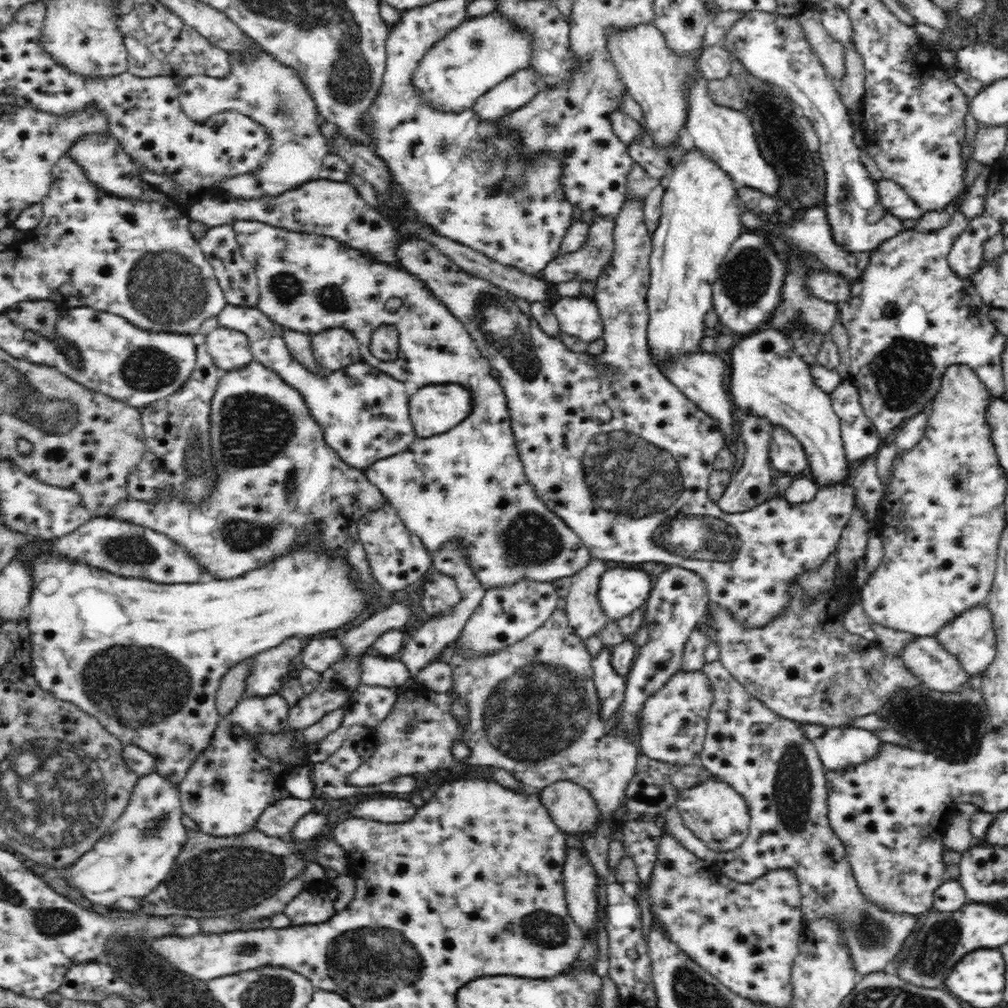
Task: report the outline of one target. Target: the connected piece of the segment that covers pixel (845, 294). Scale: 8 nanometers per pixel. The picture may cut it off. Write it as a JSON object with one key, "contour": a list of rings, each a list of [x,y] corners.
{"contour":[[[814,269],[806,281],[809,291],[823,301],[832,302],[835,305],[846,302],[850,298],[850,288],[853,284],[838,274]]]}

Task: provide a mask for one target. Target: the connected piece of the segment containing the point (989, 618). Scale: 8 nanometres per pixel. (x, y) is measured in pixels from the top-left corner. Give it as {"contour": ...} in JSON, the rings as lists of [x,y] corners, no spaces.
{"contour":[[[986,604],[976,605],[959,614],[954,620],[943,625],[934,636],[951,655],[954,655],[962,668],[971,676],[984,673],[996,654],[996,637],[993,629],[993,613]]]}

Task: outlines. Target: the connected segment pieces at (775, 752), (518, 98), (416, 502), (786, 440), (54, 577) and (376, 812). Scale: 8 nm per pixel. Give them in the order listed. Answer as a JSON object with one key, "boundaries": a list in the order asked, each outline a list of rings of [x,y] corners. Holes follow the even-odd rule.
{"boundaries":[[[[719,661],[706,663],[702,670],[713,687],[714,702],[709,710],[707,735],[702,750],[698,754],[698,764],[711,774],[726,781],[743,798],[749,809],[750,823],[748,838],[730,852],[714,852],[700,841],[683,824],[679,811],[668,808],[666,812],[667,833],[680,841],[680,844],[693,852],[701,860],[713,861],[728,879],[746,884],[777,869],[791,869],[798,878],[801,890],[801,909],[803,922],[809,923],[821,918],[830,919],[837,924],[842,934],[844,947],[848,949],[852,967],[857,976],[885,973],[889,964],[894,966],[902,945],[915,932],[918,915],[892,912],[875,906],[864,898],[857,880],[851,870],[842,841],[836,837],[829,824],[827,798],[829,785],[824,778],[823,764],[820,762],[814,743],[805,736],[803,724],[778,716],[770,711],[762,701],[754,699],[746,691],[741,681],[737,681],[729,670]]],[[[534,68],[519,70],[483,93],[473,113],[482,121],[496,121],[528,104],[546,85]]],[[[237,220],[233,222],[236,238],[239,244],[239,250],[244,258],[256,271],[259,282],[259,301],[256,307],[263,314],[271,317],[271,321],[278,328],[285,331],[295,331],[306,335],[317,334],[332,328],[344,328],[354,335],[359,345],[361,358],[369,365],[373,365],[379,372],[384,372],[395,380],[405,382],[413,382],[418,388],[424,388],[427,385],[434,384],[460,384],[466,391],[470,391],[472,398],[470,399],[470,412],[460,424],[455,425],[448,432],[441,435],[429,436],[428,438],[416,437],[413,444],[403,452],[396,453],[394,456],[387,457],[384,460],[378,460],[364,469],[366,479],[370,481],[385,498],[391,502],[396,508],[400,520],[406,525],[406,528],[413,532],[416,536],[420,536],[421,541],[431,554],[442,548],[450,538],[456,538],[467,548],[469,554],[469,563],[475,570],[475,575],[482,583],[485,590],[490,588],[498,588],[516,584],[521,580],[531,580],[531,582],[551,582],[557,578],[571,577],[586,566],[592,559],[589,548],[582,542],[582,539],[570,528],[560,517],[556,516],[549,507],[537,496],[537,491],[529,483],[525,477],[525,468],[522,467],[521,456],[517,452],[517,446],[514,443],[513,429],[510,428],[510,413],[508,405],[506,405],[506,393],[501,391],[499,382],[492,378],[492,368],[489,360],[482,356],[478,346],[474,344],[471,335],[466,328],[454,317],[449,308],[444,305],[433,292],[414,275],[405,271],[403,268],[389,264],[388,262],[380,263],[375,260],[369,253],[350,248],[346,244],[338,242],[336,239],[320,236],[315,234],[306,234],[292,232],[283,228],[276,228],[274,225],[264,224],[262,221],[253,220]],[[391,326],[399,333],[399,356],[394,361],[381,361],[373,356],[369,350],[371,336],[379,327]]],[[[774,425],[770,434],[770,464],[788,475],[803,474],[808,469],[808,460],[800,441],[790,431]]],[[[304,530],[304,540],[299,540],[296,546],[288,548],[284,554],[276,556],[272,563],[264,564],[256,570],[245,575],[230,579],[218,580],[210,578],[198,584],[158,584],[154,581],[138,577],[123,577],[117,573],[106,572],[105,569],[94,568],[80,561],[66,561],[64,557],[56,556],[52,548],[53,541],[32,537],[26,545],[16,550],[16,558],[24,558],[27,568],[32,574],[31,598],[26,608],[28,632],[30,633],[30,660],[33,661],[33,675],[38,685],[51,692],[58,700],[77,705],[82,711],[97,717],[102,726],[117,736],[126,745],[136,745],[146,749],[154,757],[154,772],[168,778],[174,784],[179,784],[185,779],[196,757],[211,743],[215,728],[222,716],[218,715],[217,704],[214,701],[222,676],[238,662],[252,658],[266,649],[276,648],[286,640],[286,636],[316,636],[330,630],[338,630],[354,620],[358,620],[363,612],[369,608],[369,597],[364,586],[355,581],[351,566],[340,560],[337,556],[329,554],[317,532]]],[[[384,798],[384,800],[368,800],[358,804],[351,811],[352,817],[363,817],[365,820],[404,823],[413,819],[418,806],[414,802]]]]}

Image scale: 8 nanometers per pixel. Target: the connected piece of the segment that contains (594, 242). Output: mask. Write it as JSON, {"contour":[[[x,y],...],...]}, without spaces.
{"contour":[[[595,217],[585,245],[578,252],[559,254],[543,269],[542,274],[547,282],[595,281],[612,260],[614,224],[613,218]]]}

